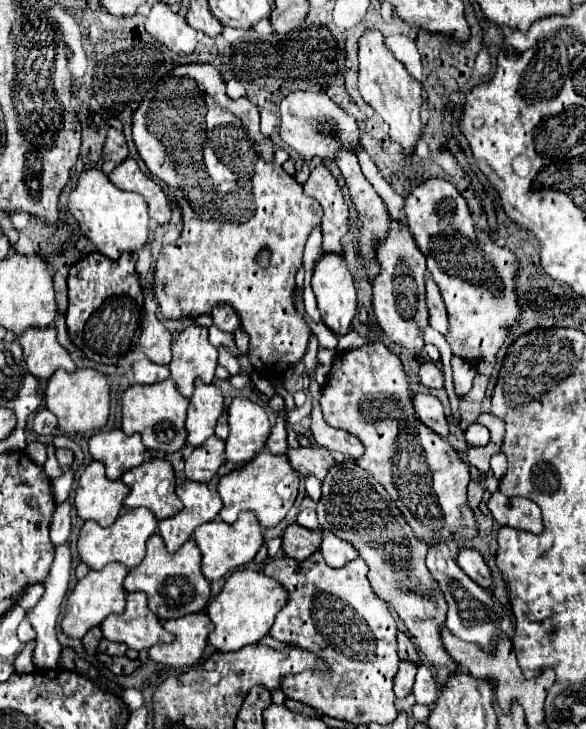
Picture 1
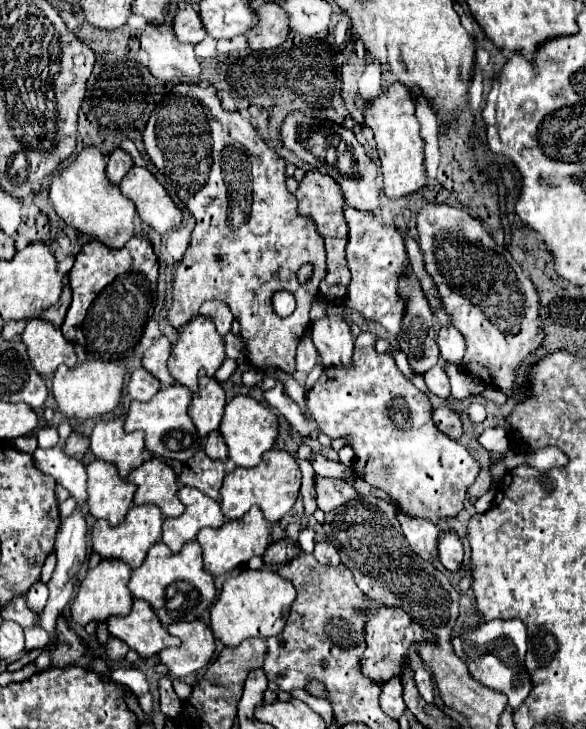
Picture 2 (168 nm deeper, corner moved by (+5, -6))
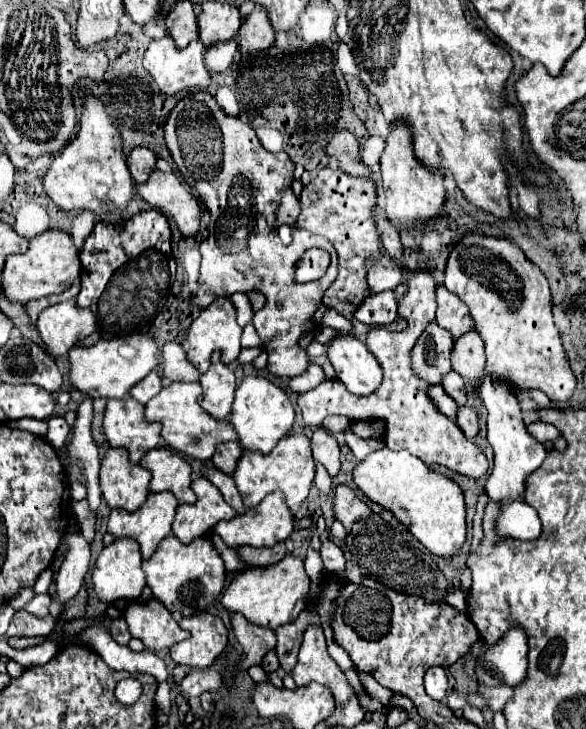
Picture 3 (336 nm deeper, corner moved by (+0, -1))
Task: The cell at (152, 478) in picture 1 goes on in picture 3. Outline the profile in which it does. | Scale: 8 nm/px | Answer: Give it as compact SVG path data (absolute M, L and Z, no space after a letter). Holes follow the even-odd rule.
M157 447L149 451L141 463L143 469L149 469L153 479L149 483L151 493L169 491L177 497L179 503L193 503L195 493L191 491L191 467L189 463L179 457L175 451L167 447Z

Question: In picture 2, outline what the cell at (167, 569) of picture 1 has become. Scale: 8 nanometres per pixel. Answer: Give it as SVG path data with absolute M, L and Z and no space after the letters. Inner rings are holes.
M196 540L184 544L184 548L178 554L172 554L164 542L156 542L150 548L144 564L132 570L128 588L134 594L134 598L142 598L148 604L152 604L162 626L200 618L212 606L216 596L216 586L212 584L210 572L204 572L202 552Z

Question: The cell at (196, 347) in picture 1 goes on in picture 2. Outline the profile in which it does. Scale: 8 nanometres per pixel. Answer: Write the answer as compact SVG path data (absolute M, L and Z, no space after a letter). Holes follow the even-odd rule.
M196 316L194 320L190 320L180 338L176 340L174 348L172 348L172 354L170 354L170 360L168 360L168 370L170 374L176 378L176 382L188 386L192 392L196 392L198 388L198 370L204 368L208 376L214 376L216 370L222 366L226 358L226 350L224 350L224 336L218 334L216 330L216 324L212 322L210 316Z

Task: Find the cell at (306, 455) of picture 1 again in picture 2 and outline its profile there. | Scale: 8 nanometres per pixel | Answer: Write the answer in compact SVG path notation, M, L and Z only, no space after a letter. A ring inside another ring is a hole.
M316 476L316 492L318 492L318 508L324 514L336 510L338 506L348 504L354 498L360 498L360 494L352 488L350 482L322 476Z

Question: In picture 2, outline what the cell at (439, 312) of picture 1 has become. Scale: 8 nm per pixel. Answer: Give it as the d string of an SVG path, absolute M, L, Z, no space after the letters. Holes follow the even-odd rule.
M454 326L440 328L440 332L438 332L438 346L440 346L440 356L448 364L460 366L460 360L464 356L466 344L464 344L464 336Z

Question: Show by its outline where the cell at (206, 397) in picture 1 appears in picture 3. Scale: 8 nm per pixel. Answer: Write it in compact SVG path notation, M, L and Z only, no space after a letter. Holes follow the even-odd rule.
M219 353L211 357L211 367L205 375L201 375L203 393L199 397L199 405L203 411L213 415L215 419L223 421L231 415L233 393L235 393L235 375L233 371L219 363Z

